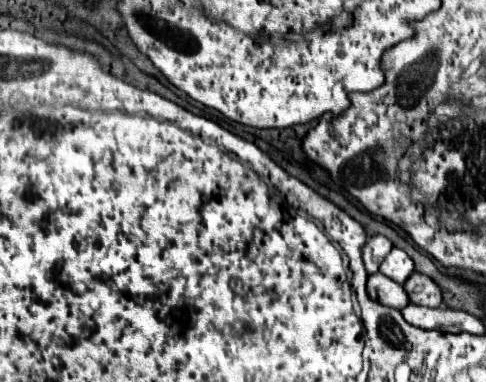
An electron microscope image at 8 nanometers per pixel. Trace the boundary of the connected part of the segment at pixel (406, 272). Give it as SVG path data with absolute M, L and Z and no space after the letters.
M392 248L388 258L384 258L384 262L380 264L380 272L392 280L404 284L406 278L414 272L414 260L404 250Z

